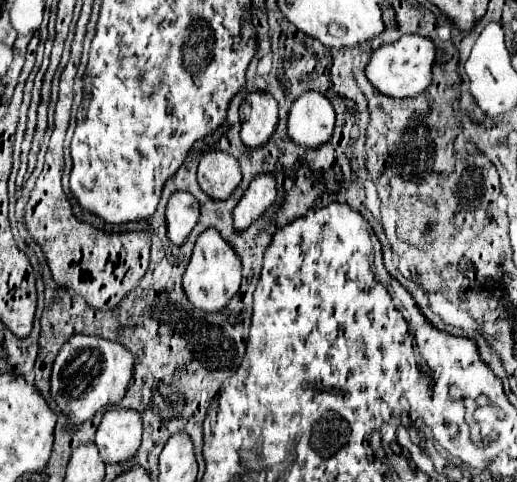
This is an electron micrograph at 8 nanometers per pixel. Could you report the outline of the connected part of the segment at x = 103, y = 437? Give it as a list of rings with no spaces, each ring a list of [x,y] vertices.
[[[109,409],[97,427],[95,445],[105,465],[131,461],[141,445],[141,417],[131,409]]]

